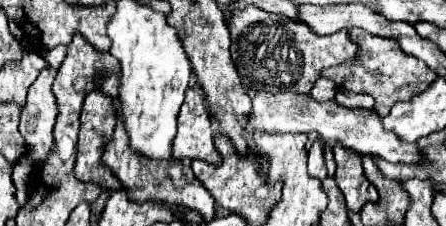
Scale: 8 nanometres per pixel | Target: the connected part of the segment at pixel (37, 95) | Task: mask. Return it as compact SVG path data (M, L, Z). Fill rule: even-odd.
M57 45L55 49L47 51L47 49L39 49L41 57L49 63L49 69L43 69L39 73L39 77L35 79L35 83L29 87L29 95L27 95L27 103L23 107L23 113L21 113L21 125L19 125L19 131L21 135L25 137L25 141L29 143L29 149L31 149L31 155L35 159L37 165L43 163L43 159L47 157L51 145L53 145L53 127L55 127L55 119L57 119L57 103L55 103L55 95L51 91L51 85L53 85L53 77L61 65L61 61L65 59L65 53L67 53L67 47L65 45Z

